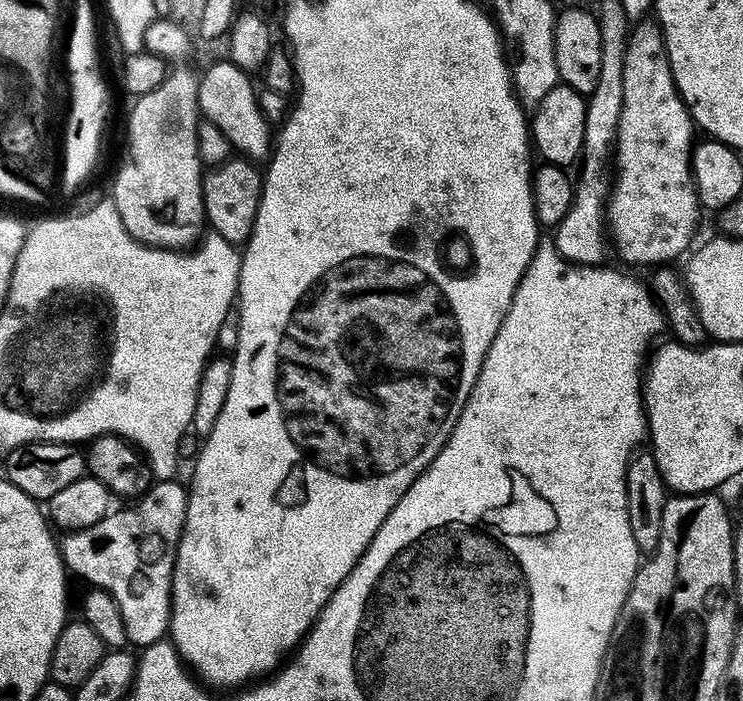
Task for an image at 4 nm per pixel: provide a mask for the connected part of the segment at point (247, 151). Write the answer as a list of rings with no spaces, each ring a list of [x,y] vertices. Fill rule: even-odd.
[[[221,58],[214,61],[205,72],[201,71],[198,79],[200,116],[207,123],[218,126],[218,130],[226,136],[239,155],[253,162],[260,162],[260,159],[263,161],[270,152],[270,124],[260,113],[260,107],[256,102],[257,89],[252,88],[253,77],[234,66],[231,60]]]

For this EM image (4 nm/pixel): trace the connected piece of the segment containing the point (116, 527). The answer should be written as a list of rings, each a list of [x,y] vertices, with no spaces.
[[[175,479],[156,480],[148,491],[131,501],[129,508],[121,512],[109,511],[107,516],[94,522],[94,526],[86,526],[63,533],[58,547],[64,557],[64,567],[69,573],[81,576],[92,588],[100,588],[109,592],[122,614],[122,622],[126,622],[128,644],[147,646],[157,644],[169,635],[168,619],[172,616],[172,575],[178,542],[182,538],[182,530],[186,522],[186,506],[188,490]]]

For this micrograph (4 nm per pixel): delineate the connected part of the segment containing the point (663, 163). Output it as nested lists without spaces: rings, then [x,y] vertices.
[[[655,22],[640,24],[631,29],[625,46],[624,77],[622,78],[621,118],[617,124],[614,145],[616,182],[611,185],[606,199],[606,232],[610,244],[628,264],[664,266],[689,251],[688,243],[696,232],[702,209],[696,196],[696,183],[692,177],[692,150],[694,125],[688,107],[676,89],[666,54],[664,36]]]

